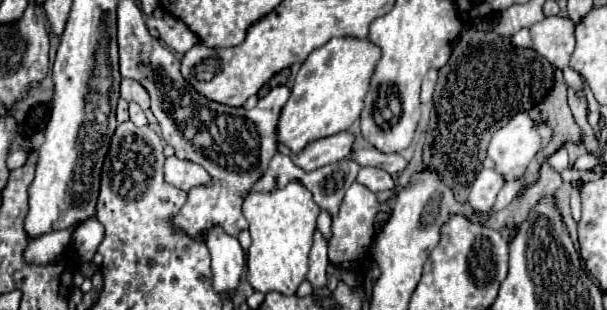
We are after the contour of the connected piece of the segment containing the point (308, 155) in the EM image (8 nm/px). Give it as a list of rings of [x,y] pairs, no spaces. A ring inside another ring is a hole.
[[[338,132],[334,136],[326,136],[326,138],[310,142],[298,154],[290,152],[290,148],[286,148],[284,144],[278,144],[278,150],[282,154],[288,154],[294,160],[294,164],[300,166],[304,172],[312,172],[312,170],[322,168],[326,164],[334,164],[338,160],[348,158],[348,154],[352,150],[352,140],[354,140],[352,134]]]

